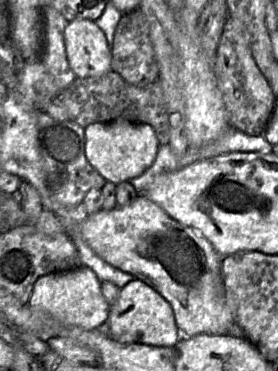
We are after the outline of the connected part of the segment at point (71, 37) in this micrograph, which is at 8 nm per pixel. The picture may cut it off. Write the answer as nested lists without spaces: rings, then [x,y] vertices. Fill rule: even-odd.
[[[69,21],[64,41],[70,68],[77,77],[101,76],[111,70],[111,47],[94,21]]]

